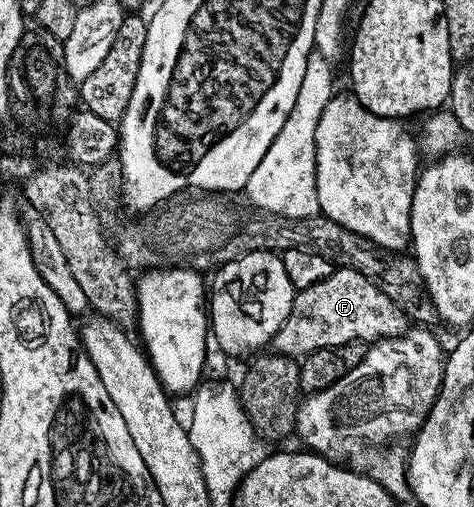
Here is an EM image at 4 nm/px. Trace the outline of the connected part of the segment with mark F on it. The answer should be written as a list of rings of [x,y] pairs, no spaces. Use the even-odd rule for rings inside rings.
[[[336,267],[322,283],[314,283],[314,287],[306,287],[293,296],[290,315],[272,336],[270,349],[284,357],[303,359],[319,349],[375,343],[384,337],[407,333],[410,328],[408,317],[409,314],[366,275]]]

